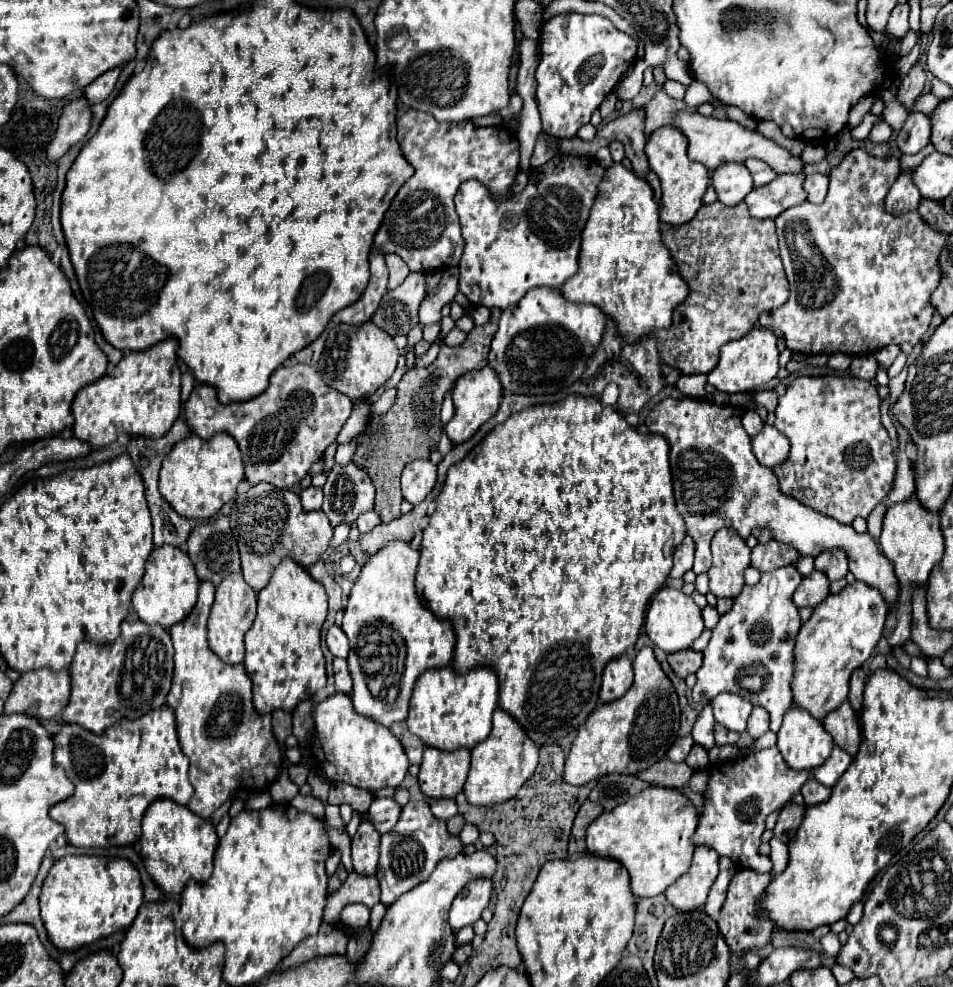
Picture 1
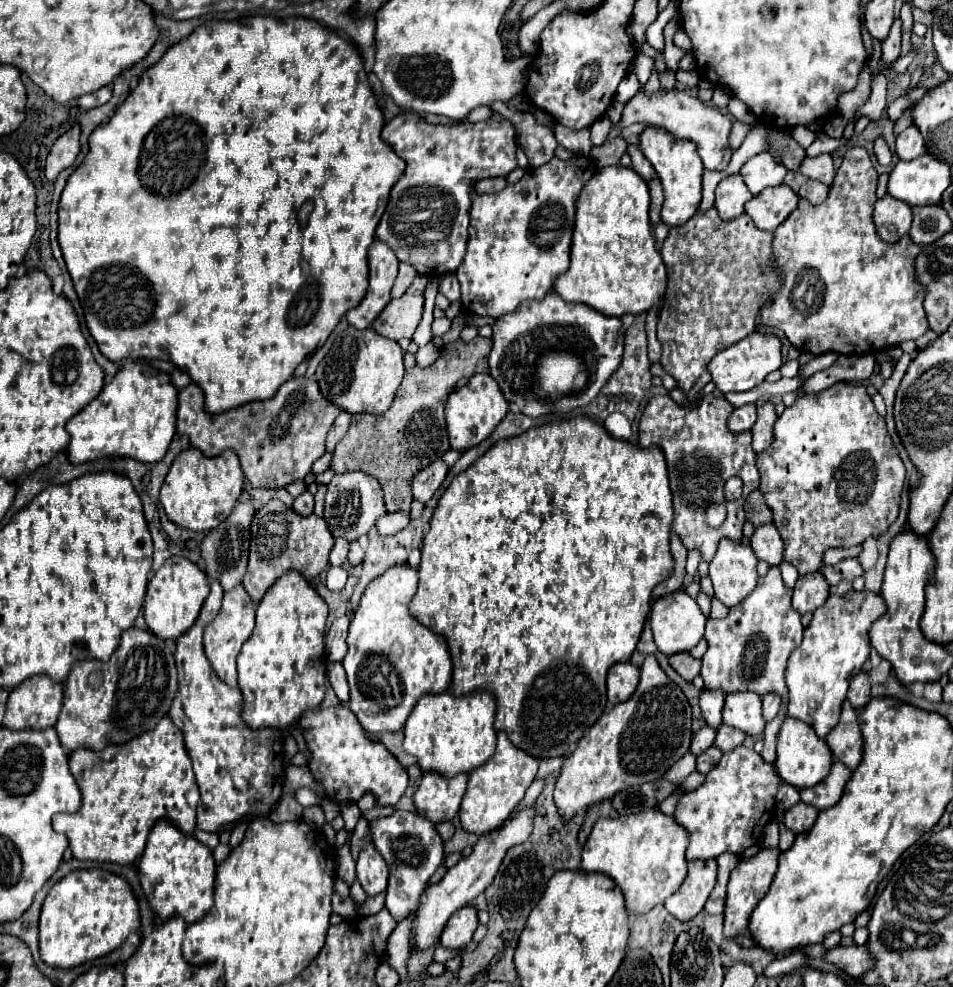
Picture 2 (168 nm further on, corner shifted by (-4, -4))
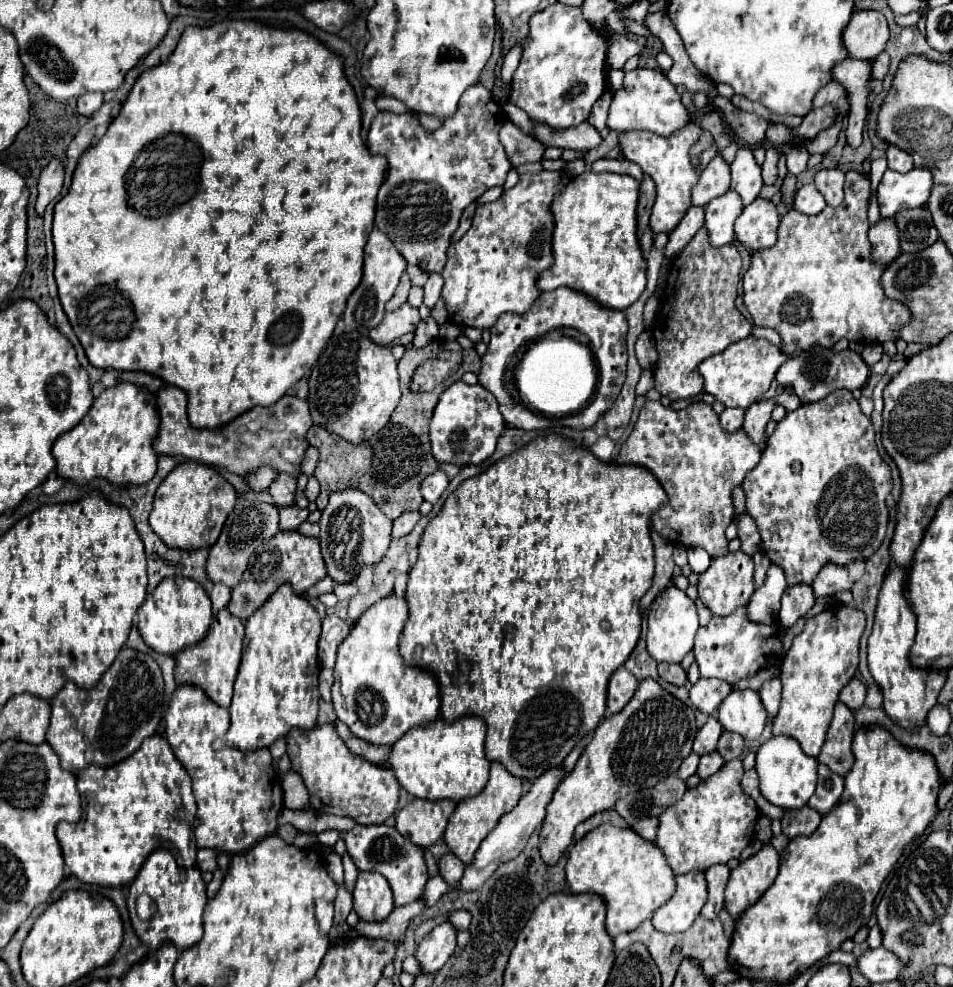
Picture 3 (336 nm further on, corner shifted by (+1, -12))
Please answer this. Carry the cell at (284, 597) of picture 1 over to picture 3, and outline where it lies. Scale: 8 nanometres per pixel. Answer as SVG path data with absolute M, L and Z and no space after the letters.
M280 586L280 590L246 620L242 664L230 706L232 724L226 734L228 746L238 750L260 750L284 738L290 728L312 730L316 726L320 700L316 648L320 624L318 612L306 598L294 594L290 586Z

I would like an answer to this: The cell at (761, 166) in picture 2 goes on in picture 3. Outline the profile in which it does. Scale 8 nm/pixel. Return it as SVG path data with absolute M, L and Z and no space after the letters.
M748 148L738 150L736 160L730 164L730 170L732 170L732 184L730 184L732 190L738 192L744 206L752 204L758 198L760 188L764 186L760 166L756 164L752 150Z

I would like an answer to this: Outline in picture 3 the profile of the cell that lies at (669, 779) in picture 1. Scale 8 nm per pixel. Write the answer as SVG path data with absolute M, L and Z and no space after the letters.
M692 752L684 762L682 762L682 766L680 766L680 770L678 770L678 776L682 776L684 780L688 778L688 776L692 776L692 774L696 774L696 768L698 768L698 760L700 760L700 756L696 754L696 752Z

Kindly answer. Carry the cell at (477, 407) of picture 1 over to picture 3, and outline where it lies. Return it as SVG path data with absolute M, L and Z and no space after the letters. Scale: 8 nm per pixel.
M458 380L442 392L434 408L434 416L430 422L432 456L436 458L436 462L446 462L456 466L480 464L494 454L496 442L504 428L506 422L498 410L496 398L480 384L468 386L462 380Z

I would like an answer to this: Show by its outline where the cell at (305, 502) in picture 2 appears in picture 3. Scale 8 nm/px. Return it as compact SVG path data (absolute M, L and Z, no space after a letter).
M292 506L292 510L280 510L280 530L298 530L302 522L308 518L308 508Z

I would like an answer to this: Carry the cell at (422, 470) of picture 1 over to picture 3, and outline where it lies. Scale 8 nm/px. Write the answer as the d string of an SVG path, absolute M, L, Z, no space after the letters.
M436 470L436 472L430 474L428 478L424 478L424 482L422 482L422 486L420 486L420 492L422 492L424 500L436 504L438 498L442 496L442 492L448 488L448 482L450 482L450 480L448 480L446 472L442 472L442 470Z

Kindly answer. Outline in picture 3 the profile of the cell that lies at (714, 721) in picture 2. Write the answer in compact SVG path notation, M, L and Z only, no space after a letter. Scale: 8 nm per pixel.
M700 678L690 688L690 700L698 710L702 710L706 714L712 714L730 692L732 692L732 688L724 680Z

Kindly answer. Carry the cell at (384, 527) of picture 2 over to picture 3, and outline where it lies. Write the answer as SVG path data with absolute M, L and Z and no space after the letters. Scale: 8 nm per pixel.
M418 510L412 512L404 512L400 518L394 520L394 528L392 528L392 538L402 538L406 534L412 532L412 528L418 524L418 520L422 518L422 514Z

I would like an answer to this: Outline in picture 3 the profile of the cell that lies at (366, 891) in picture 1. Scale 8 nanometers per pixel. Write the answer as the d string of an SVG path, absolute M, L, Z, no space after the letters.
M406 904L406 906L400 906L396 908L384 922L362 922L358 924L356 932L360 934L366 934L370 938L382 938L386 942L392 942L392 944L402 944L404 942L404 934L406 934L406 928L408 928L408 922L420 914L420 910L424 908L424 904Z

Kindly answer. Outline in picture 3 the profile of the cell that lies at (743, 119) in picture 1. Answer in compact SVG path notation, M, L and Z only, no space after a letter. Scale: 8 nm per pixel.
M788 174L786 180L784 180L784 184L782 184L782 188L780 188L780 192L782 192L782 202L784 204L794 204L794 196L796 196L796 176Z

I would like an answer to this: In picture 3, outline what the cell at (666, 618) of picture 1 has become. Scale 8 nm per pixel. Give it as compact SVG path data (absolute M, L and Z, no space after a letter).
M676 586L662 590L648 612L648 654L656 662L682 662L682 658L692 650L694 636L698 630L698 614L694 602Z

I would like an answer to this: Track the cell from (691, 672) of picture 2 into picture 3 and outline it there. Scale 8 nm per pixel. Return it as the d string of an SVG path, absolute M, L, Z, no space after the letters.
M658 664L658 674L662 680L674 684L674 686L684 686L688 682L686 678L686 672L682 670L680 664Z

